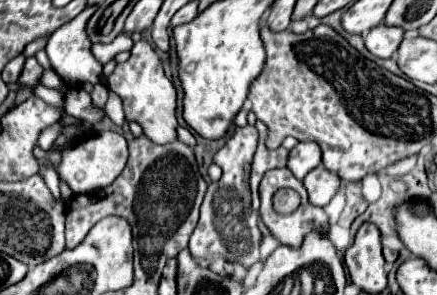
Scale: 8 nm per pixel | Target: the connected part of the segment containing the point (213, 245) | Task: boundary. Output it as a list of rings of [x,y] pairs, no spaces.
[[[251,125],[235,127],[229,141],[215,153],[213,161],[223,169],[219,181],[211,183],[201,205],[201,219],[191,235],[189,251],[195,259],[203,259],[209,253],[221,253],[225,259],[245,265],[247,269],[259,261],[261,231],[257,227],[259,215],[251,209],[249,167],[257,147],[257,129]]]

